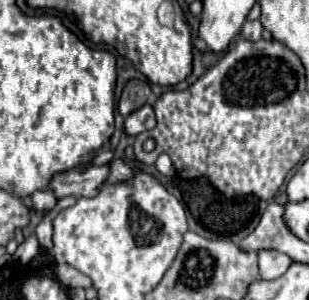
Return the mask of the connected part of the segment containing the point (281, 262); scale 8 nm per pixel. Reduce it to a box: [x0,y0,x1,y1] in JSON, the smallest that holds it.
[258,251,292,279]

